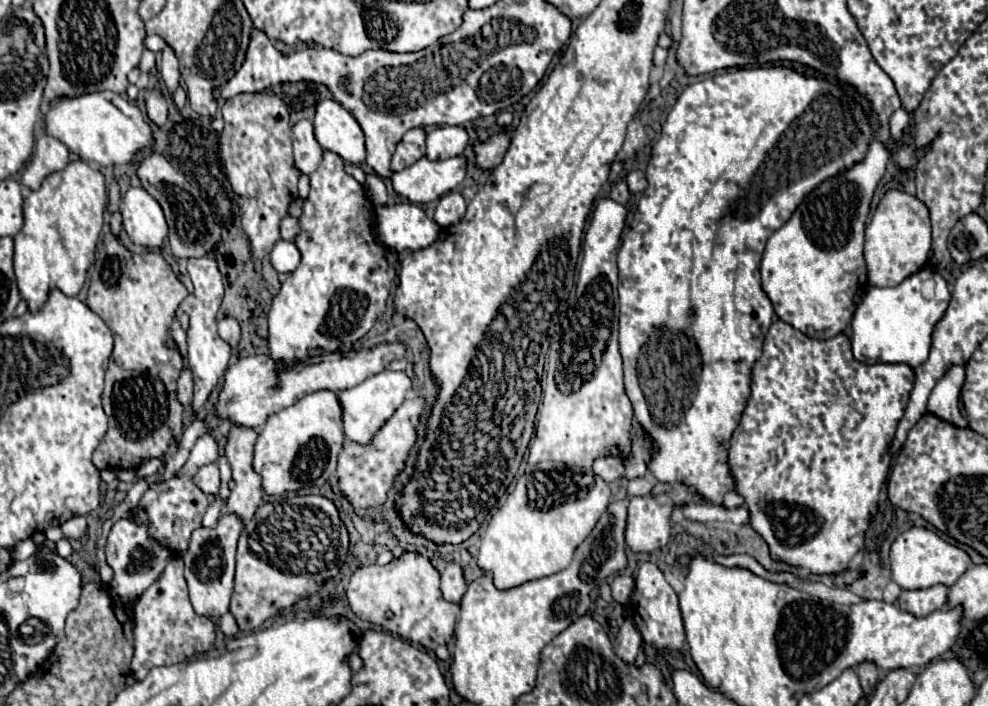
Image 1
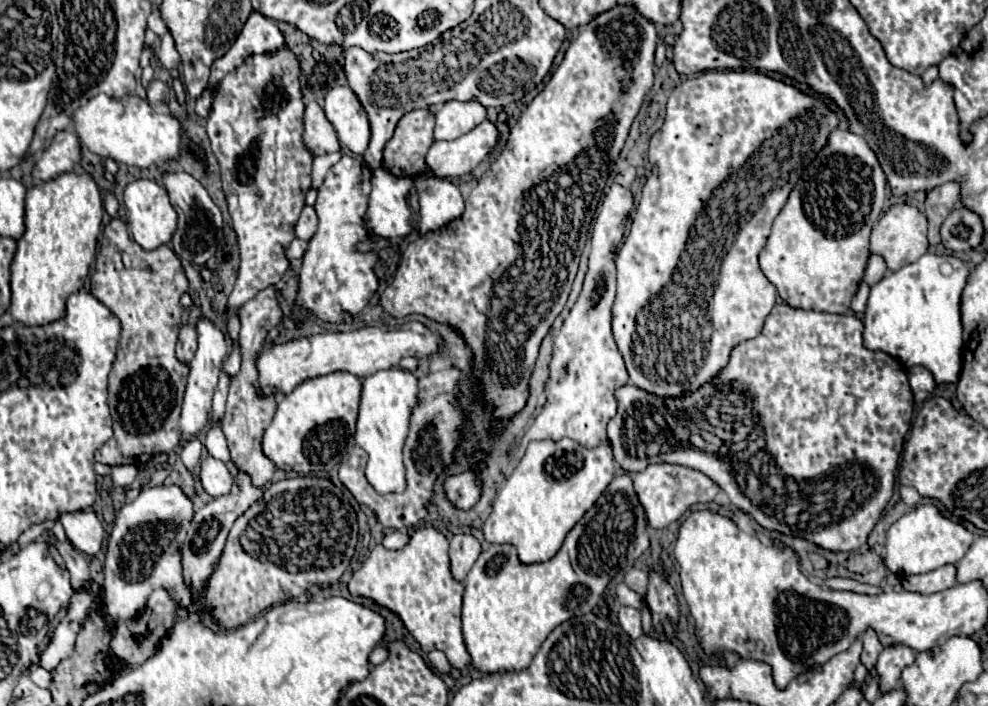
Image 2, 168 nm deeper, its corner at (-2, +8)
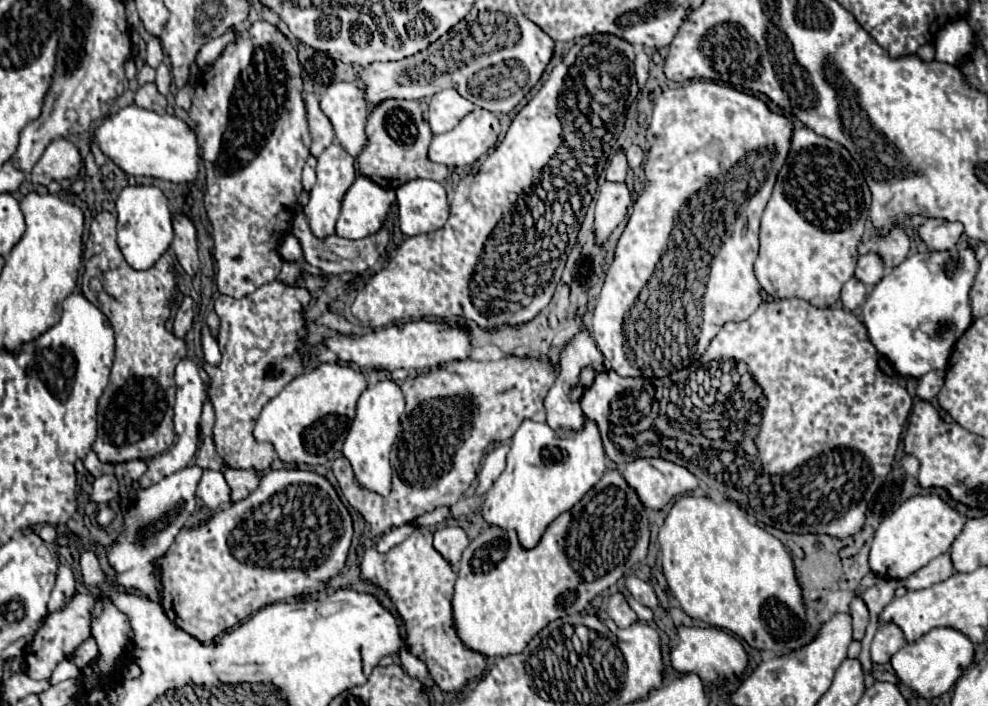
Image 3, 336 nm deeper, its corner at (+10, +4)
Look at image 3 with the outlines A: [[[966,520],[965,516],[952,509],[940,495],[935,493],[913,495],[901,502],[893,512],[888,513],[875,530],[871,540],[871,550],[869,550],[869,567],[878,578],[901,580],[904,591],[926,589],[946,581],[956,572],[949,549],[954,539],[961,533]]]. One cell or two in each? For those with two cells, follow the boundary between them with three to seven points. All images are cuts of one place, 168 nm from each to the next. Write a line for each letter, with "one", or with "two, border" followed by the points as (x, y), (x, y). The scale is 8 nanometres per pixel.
A: two, border (948, 552), (938, 554), (901, 580)

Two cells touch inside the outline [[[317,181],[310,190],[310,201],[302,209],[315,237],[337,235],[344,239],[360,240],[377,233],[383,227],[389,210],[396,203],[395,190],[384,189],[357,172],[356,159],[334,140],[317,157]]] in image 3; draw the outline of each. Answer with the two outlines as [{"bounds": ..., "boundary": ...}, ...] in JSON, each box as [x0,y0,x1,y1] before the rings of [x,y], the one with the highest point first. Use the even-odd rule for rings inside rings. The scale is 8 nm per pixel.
[{"bounds":[302,140,357,238],"boundary":[[[334,140],[325,151],[317,157],[317,181],[310,190],[310,201],[302,209],[310,230],[315,237],[324,238],[335,234],[335,226],[339,219],[342,200],[346,190],[350,188],[357,177],[356,159],[349,155],[346,149]]]},{"bounds":[335,173,396,240],"boundary":[[[358,173],[356,180],[346,190],[342,200],[339,219],[335,226],[335,235],[344,239],[360,240],[377,233],[383,227],[393,203],[396,203],[395,190],[375,185],[374,181]]]}]

